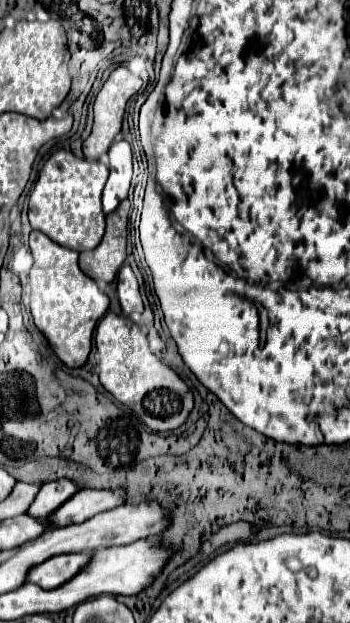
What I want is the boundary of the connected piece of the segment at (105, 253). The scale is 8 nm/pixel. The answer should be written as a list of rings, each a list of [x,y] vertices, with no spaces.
[[[124,199],[116,211],[106,215],[106,233],[94,251],[80,253],[82,271],[94,281],[114,281],[118,269],[126,259],[126,225],[130,215],[130,201]]]

